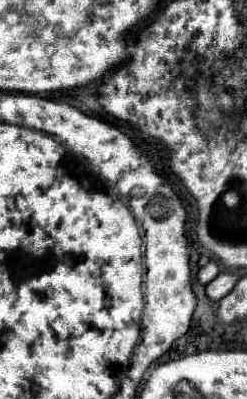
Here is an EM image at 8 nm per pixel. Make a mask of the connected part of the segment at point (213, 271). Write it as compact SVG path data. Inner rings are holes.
M210 261L210 263L206 263L204 267L198 269L196 279L198 279L202 285L206 285L206 283L210 283L218 273L220 273L220 267L218 267L214 261Z

